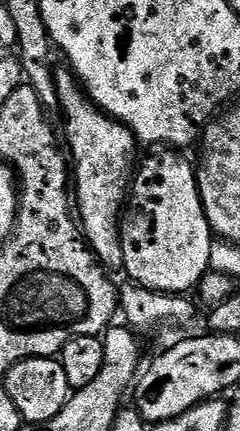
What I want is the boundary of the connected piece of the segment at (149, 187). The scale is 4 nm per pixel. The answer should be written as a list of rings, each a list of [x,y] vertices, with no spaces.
[[[175,151],[156,153],[159,153],[156,157],[138,166],[129,185],[119,231],[123,269],[136,285],[175,291],[183,277],[198,279],[212,268],[213,234],[199,198],[199,182],[192,162],[190,165]]]

